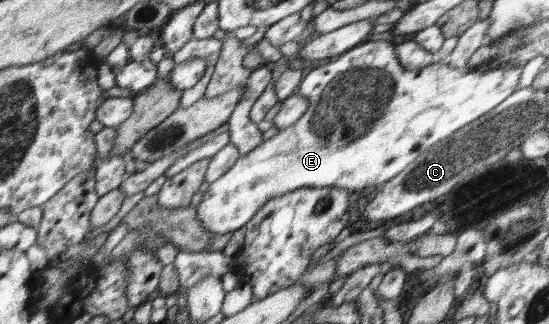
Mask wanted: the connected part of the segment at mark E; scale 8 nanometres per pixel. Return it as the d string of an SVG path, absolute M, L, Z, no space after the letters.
M391 38L387 40L364 41L363 44L356 45L353 49L347 50L337 58L331 59L321 64L315 64L307 70L307 74L298 85L296 94L301 95L307 102L309 102L309 109L301 119L292 127L279 130L272 138L267 138L264 144L255 148L253 151L240 156L240 159L229 168L223 176L219 177L217 181L213 181L209 185L208 190L203 196L198 198L199 204L196 207L197 218L201 220L201 224L214 234L224 234L230 231L235 231L240 227L244 227L273 197L282 197L286 193L295 191L301 188L332 188L339 187L339 189L346 189L352 194L359 193L364 187L375 185L377 189L382 187L384 183L392 180L393 177L399 176L401 172L415 159L419 159L421 155L435 147L441 140L446 140L454 131L465 127L468 123L476 121L478 117L489 113L494 107L500 105L505 99L508 99L517 91L519 85L519 77L521 77L521 66L511 67L493 67L493 69L477 69L453 68L445 60L433 61L427 66L418 70L410 70L400 64L399 54L396 52L397 43Z

